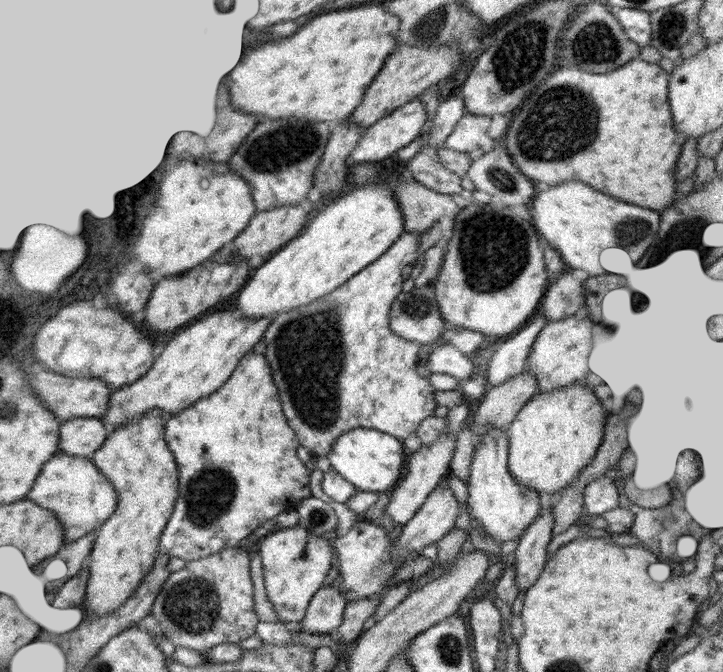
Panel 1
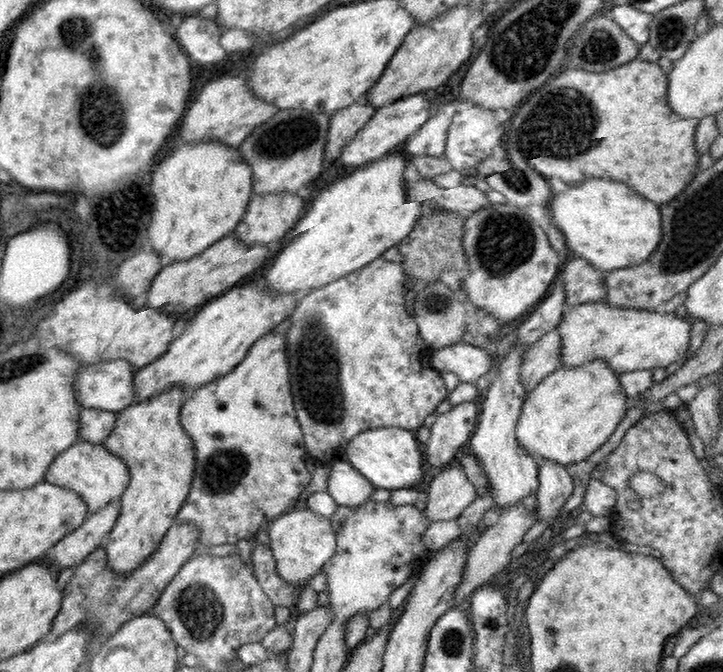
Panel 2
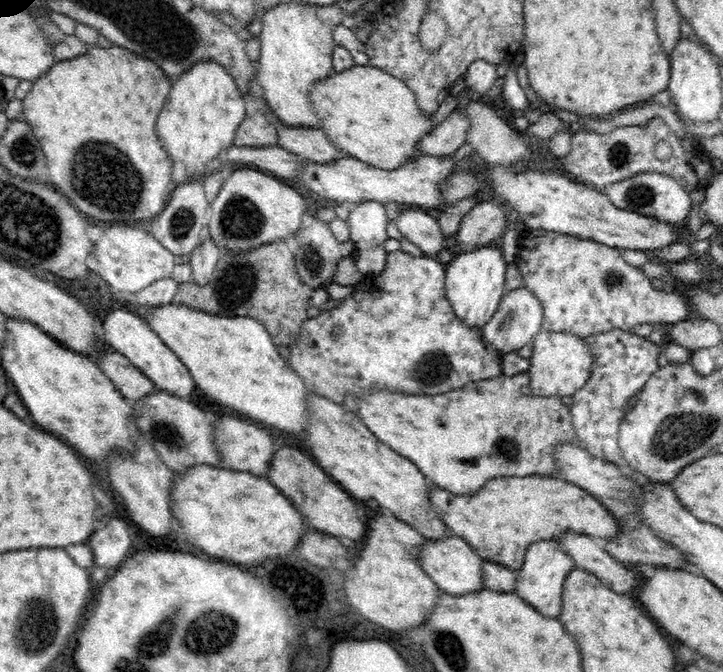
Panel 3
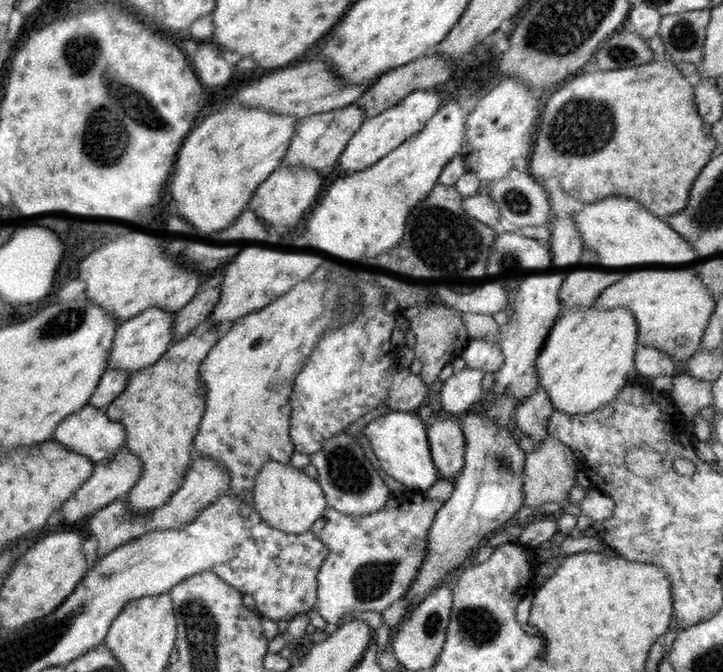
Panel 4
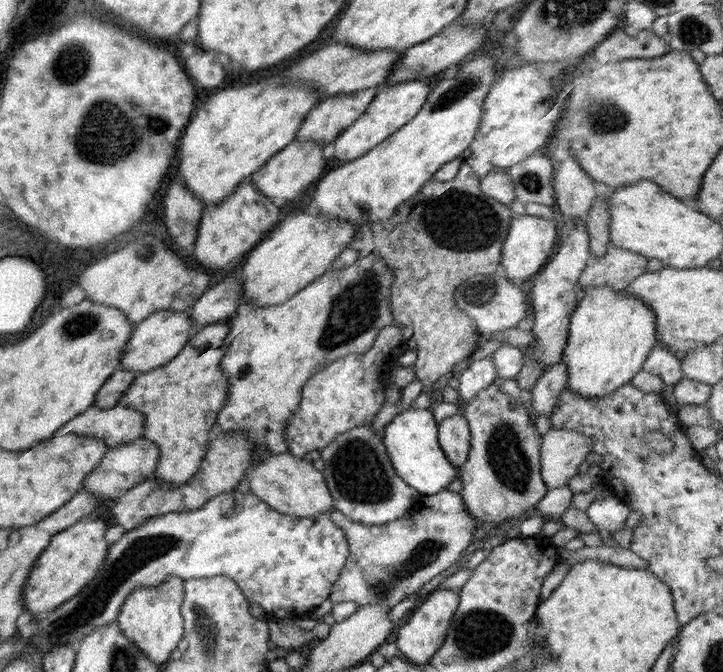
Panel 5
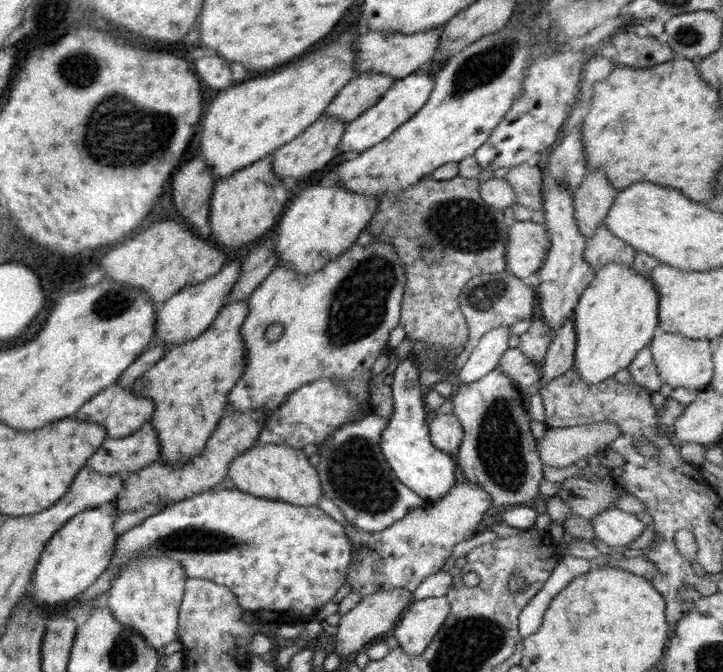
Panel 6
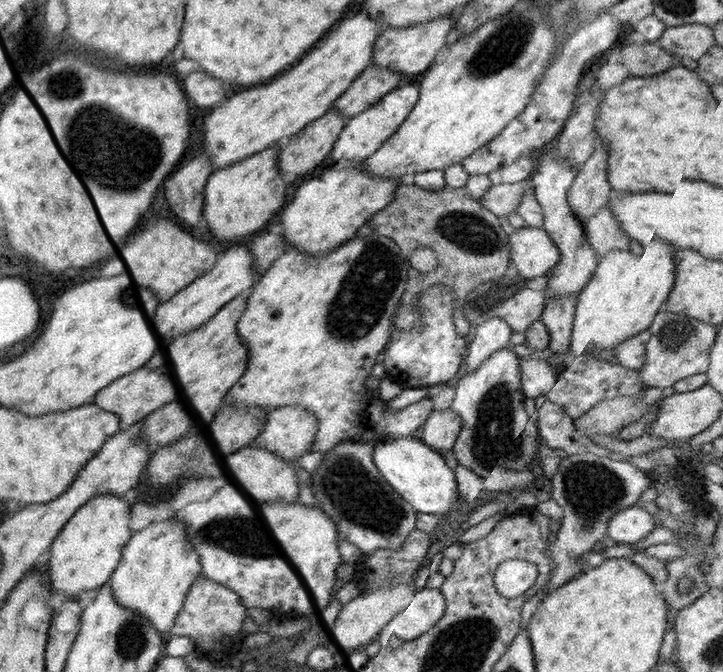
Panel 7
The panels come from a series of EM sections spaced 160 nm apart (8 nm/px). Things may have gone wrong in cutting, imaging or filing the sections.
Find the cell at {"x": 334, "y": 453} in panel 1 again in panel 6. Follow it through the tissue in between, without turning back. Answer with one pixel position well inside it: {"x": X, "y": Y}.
{"x": 430, "y": 474}

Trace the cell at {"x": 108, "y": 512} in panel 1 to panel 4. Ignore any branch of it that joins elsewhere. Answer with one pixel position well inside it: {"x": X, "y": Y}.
{"x": 90, "y": 432}

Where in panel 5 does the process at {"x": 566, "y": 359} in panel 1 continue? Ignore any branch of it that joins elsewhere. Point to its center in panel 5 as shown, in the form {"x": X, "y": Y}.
{"x": 693, "y": 307}

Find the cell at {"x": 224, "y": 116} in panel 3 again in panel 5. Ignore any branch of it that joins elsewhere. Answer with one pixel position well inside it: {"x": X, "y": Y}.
{"x": 645, "y": 221}

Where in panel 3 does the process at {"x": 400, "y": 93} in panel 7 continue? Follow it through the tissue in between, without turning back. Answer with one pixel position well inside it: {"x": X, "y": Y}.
{"x": 128, "y": 333}

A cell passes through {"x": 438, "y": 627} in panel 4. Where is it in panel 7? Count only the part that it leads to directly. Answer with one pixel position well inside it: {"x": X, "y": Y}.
{"x": 418, "y": 614}

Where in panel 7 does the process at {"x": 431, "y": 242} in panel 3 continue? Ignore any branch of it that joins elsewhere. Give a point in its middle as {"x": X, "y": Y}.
{"x": 495, "y": 335}

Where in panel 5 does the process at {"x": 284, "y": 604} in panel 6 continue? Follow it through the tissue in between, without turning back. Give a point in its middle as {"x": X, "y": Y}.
{"x": 287, "y": 564}

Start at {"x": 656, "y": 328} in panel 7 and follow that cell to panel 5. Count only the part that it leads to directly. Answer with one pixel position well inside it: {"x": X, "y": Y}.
{"x": 708, "y": 364}

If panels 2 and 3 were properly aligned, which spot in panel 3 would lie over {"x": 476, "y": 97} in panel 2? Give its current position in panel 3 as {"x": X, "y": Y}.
{"x": 99, "y": 271}

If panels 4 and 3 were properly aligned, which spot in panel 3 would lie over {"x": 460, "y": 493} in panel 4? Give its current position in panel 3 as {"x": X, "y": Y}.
{"x": 503, "y": 203}

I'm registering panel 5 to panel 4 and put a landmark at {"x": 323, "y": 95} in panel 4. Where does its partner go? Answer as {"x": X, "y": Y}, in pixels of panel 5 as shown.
{"x": 316, "y": 88}

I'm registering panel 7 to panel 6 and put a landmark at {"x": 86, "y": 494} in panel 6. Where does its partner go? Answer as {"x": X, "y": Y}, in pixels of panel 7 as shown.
{"x": 89, "y": 498}

